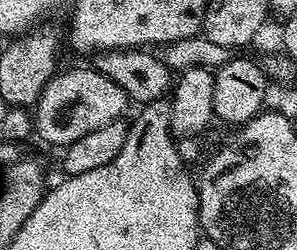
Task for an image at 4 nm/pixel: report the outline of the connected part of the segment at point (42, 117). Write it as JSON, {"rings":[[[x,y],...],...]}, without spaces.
{"rings":[[[70,68],[67,72],[59,71],[43,88],[38,101],[32,108],[33,131],[42,140],[50,144],[65,146],[76,142],[76,138],[84,138],[84,134],[92,134],[92,130],[100,130],[100,126],[108,126],[114,120],[122,120],[122,111],[128,107],[128,101],[122,84],[117,79],[109,80],[102,72],[93,72],[90,68]]]}

